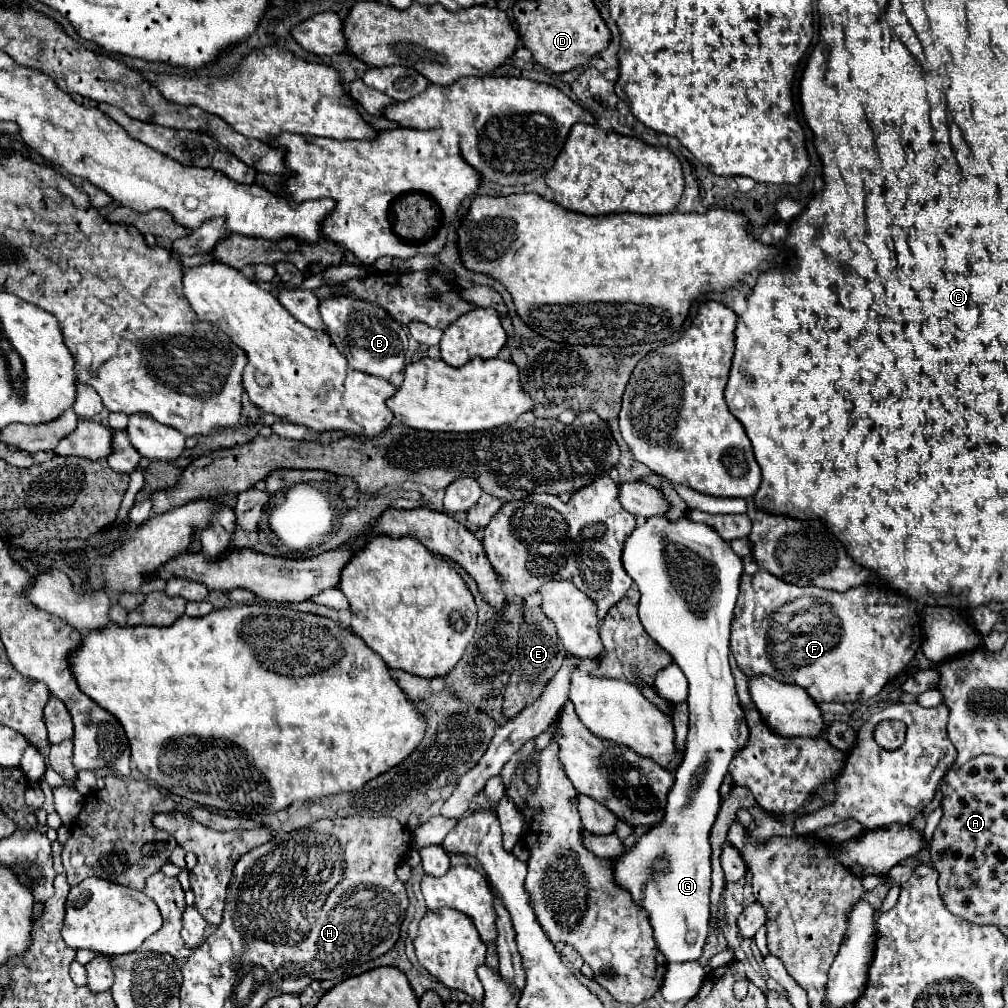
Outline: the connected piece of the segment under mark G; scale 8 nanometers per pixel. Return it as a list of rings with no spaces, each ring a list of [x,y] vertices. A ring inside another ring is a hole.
[[[650,517],[626,537],[622,549],[622,565],[626,573],[638,585],[640,597],[640,621],[648,635],[660,643],[674,659],[676,665],[684,671],[690,691],[688,691],[688,709],[690,709],[690,731],[686,739],[686,749],[682,765],[676,771],[674,787],[668,795],[666,819],[654,825],[646,835],[638,839],[634,847],[614,861],[614,879],[620,887],[626,887],[632,893],[632,899],[640,903],[648,915],[654,929],[654,939],[668,963],[696,961],[702,955],[702,947],[708,937],[708,919],[710,919],[710,829],[716,821],[720,799],[718,787],[722,785],[730,761],[736,753],[748,743],[748,725],[744,711],[740,707],[738,695],[734,691],[734,677],[728,665],[728,643],[730,643],[730,625],[734,617],[734,601],[738,599],[738,583],[742,575],[742,559],[734,555],[730,545],[716,535],[712,527],[694,523],[686,517],[670,521],[668,517]]]

